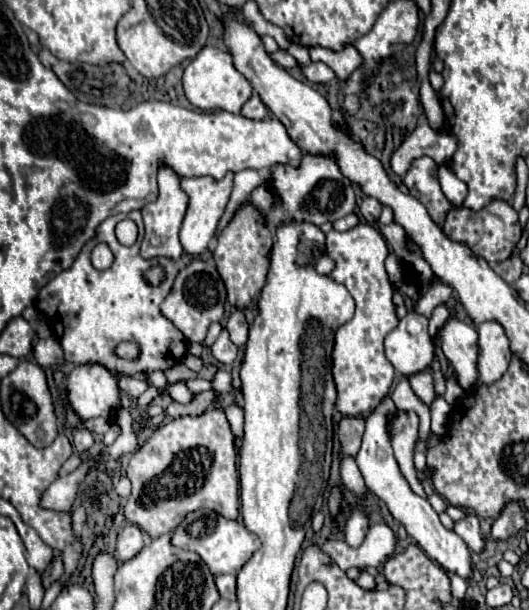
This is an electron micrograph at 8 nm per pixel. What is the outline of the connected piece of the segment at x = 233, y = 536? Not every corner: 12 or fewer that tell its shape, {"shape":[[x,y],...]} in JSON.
{"shape":[[189,512],[171,544],[213,576],[237,574],[261,546],[241,522]]}

